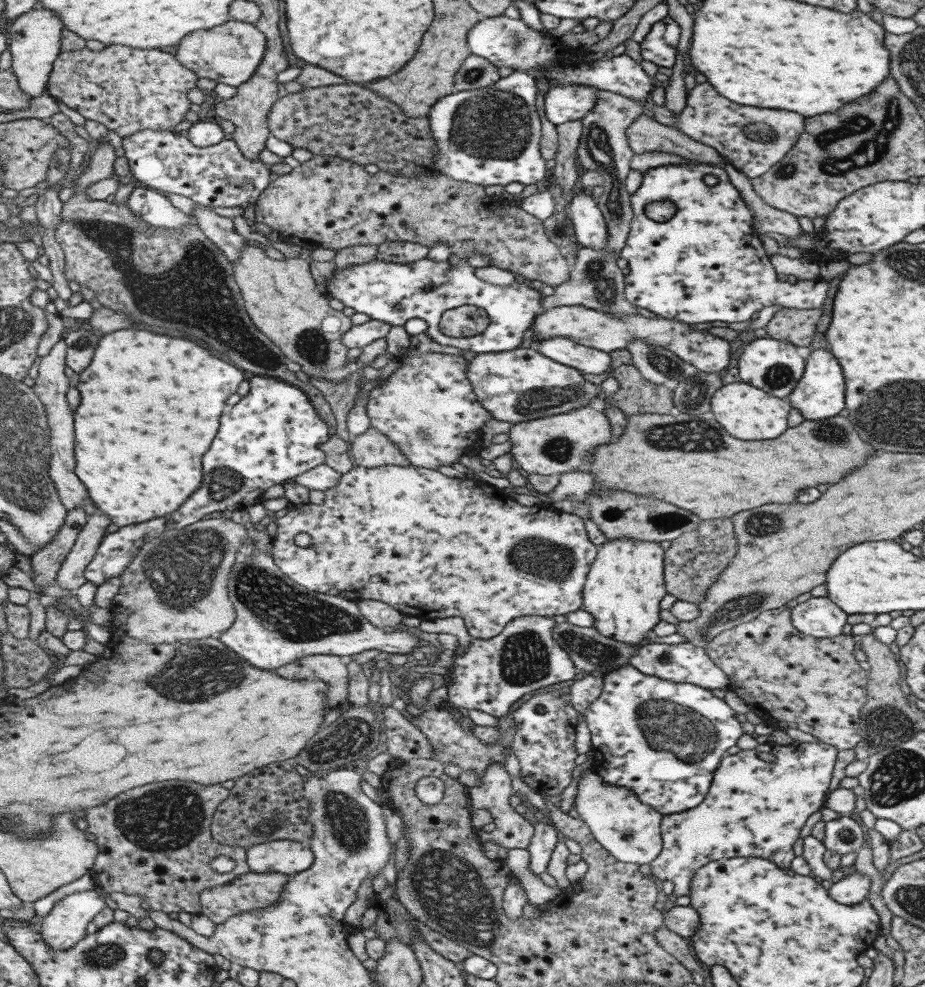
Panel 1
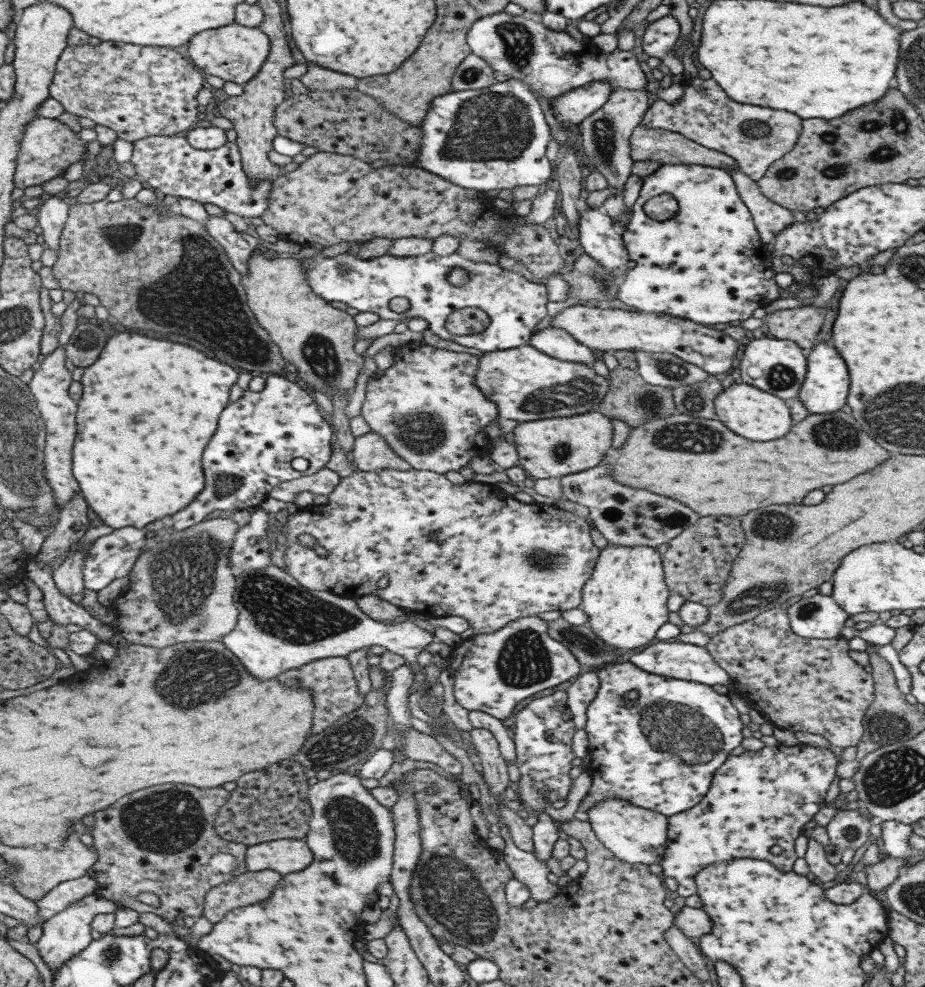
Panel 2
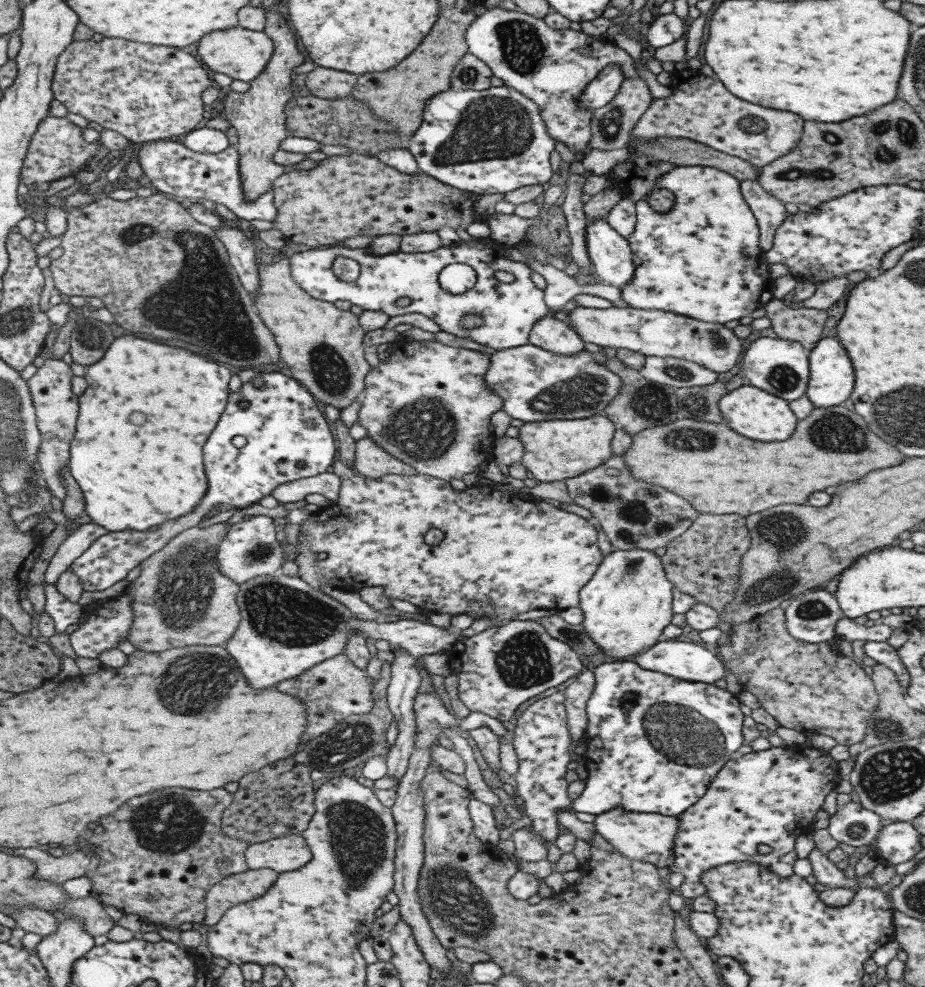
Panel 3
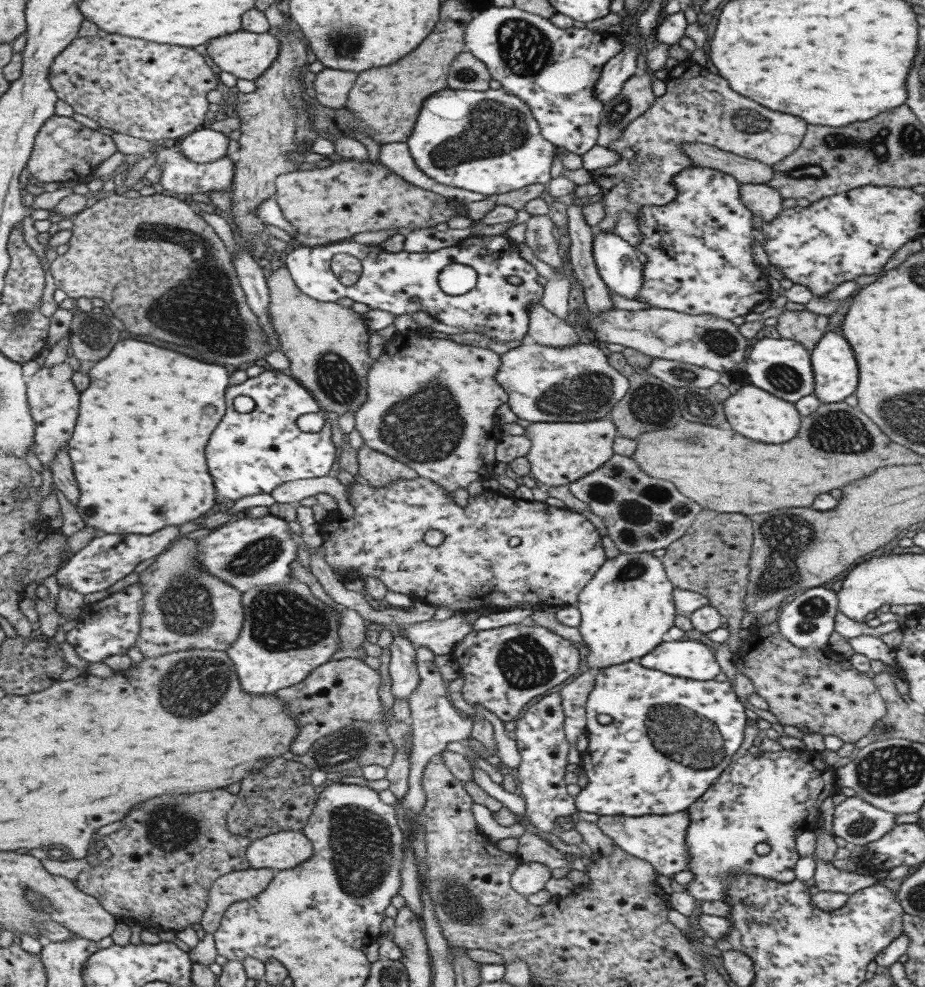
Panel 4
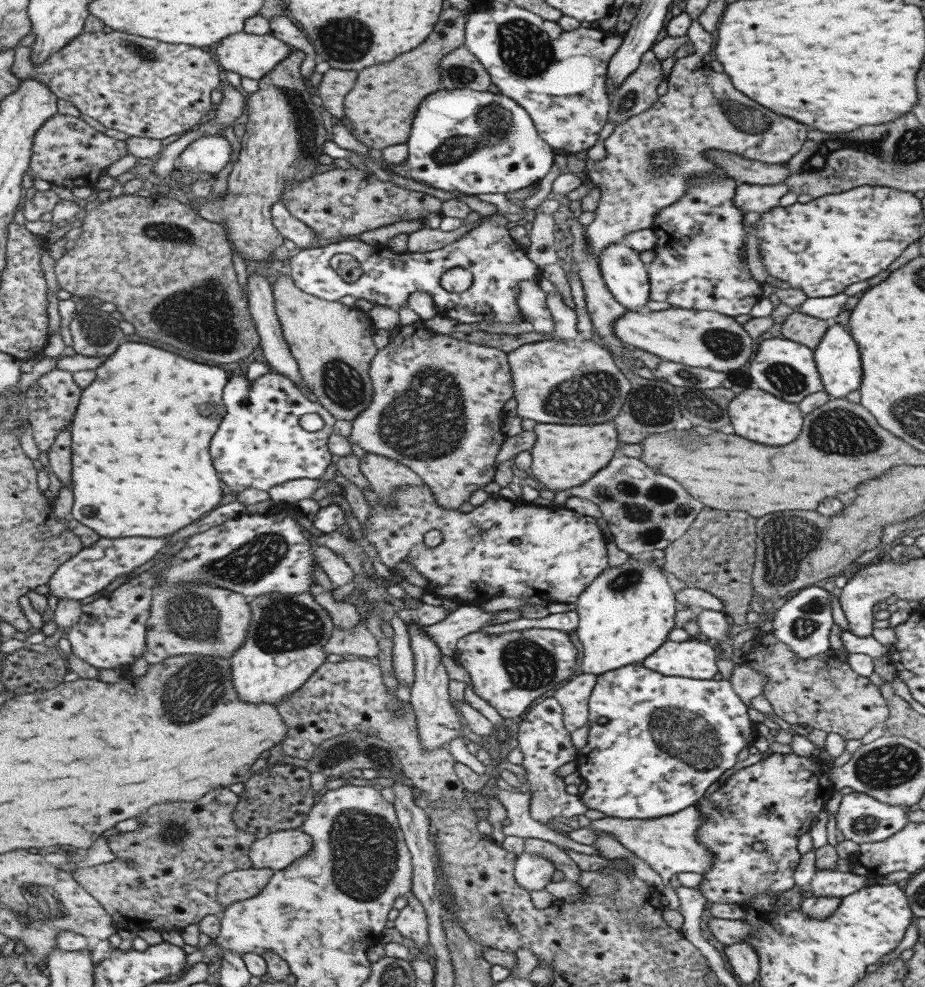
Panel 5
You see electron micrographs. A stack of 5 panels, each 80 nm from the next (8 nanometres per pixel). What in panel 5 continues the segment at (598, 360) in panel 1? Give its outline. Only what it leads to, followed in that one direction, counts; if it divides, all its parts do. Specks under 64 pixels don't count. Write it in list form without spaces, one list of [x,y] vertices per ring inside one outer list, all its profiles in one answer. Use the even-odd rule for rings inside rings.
[[[538,279],[535,281],[523,280],[519,283],[519,286],[520,291],[516,298],[516,305],[522,319],[532,324],[534,332],[541,333],[541,335],[551,335],[551,337],[554,337],[553,339],[557,339],[553,334],[552,316],[545,304],[546,293],[538,285]]]

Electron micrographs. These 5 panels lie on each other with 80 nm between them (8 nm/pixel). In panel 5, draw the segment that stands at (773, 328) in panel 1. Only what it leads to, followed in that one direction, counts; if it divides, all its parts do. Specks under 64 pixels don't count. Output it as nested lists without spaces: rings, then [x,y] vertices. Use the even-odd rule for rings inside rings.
[[[794,310],[780,324],[779,334],[783,339],[803,344],[813,350],[830,325],[831,322],[816,319]]]

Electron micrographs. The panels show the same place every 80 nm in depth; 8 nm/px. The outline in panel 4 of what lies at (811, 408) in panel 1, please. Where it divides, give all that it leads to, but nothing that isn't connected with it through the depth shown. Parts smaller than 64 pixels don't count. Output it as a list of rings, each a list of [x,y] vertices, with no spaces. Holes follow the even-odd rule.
[[[825,332],[825,335],[811,350],[810,365],[813,371],[812,394],[820,400],[820,404],[842,401],[854,392],[857,386],[857,364],[855,364],[849,344],[839,334]]]

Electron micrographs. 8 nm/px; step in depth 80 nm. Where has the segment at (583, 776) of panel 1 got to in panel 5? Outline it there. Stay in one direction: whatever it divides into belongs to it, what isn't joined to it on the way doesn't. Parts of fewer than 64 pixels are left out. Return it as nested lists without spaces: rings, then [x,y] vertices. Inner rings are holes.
[[[692,805],[669,816],[647,820],[605,817],[589,822],[589,827],[613,835],[625,850],[633,852],[637,858],[644,860],[651,870],[657,872],[665,884],[661,891],[662,904],[666,909],[678,910],[677,895],[667,884],[669,877],[680,872],[696,872],[702,876],[712,863],[712,856],[708,852],[708,848],[696,840],[697,830],[701,824],[703,824],[703,819],[701,819],[696,807]]]

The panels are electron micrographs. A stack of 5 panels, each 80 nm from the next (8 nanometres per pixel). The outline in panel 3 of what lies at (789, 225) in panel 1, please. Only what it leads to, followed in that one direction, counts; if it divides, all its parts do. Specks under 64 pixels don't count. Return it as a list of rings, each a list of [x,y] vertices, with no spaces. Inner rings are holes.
[[[740,180],[738,183],[743,201],[758,227],[757,244],[763,251],[768,251],[775,231],[787,217],[784,204],[765,192],[756,180]]]

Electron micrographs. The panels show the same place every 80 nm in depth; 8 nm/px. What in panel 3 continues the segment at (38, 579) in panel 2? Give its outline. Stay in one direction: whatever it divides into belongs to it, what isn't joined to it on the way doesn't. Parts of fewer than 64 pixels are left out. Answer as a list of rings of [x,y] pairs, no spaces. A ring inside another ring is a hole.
[[[43,583],[46,590],[45,612],[55,621],[55,632],[64,633],[71,624],[83,624],[87,620],[83,605],[71,602],[64,594],[59,592],[56,583]]]

